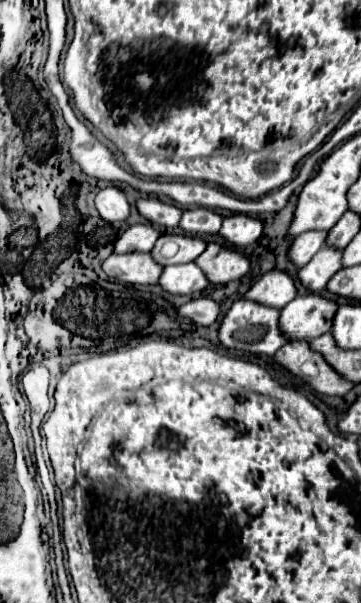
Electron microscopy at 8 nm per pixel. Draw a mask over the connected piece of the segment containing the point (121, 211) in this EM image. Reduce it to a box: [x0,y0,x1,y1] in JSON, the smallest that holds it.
[95,186,131,224]

